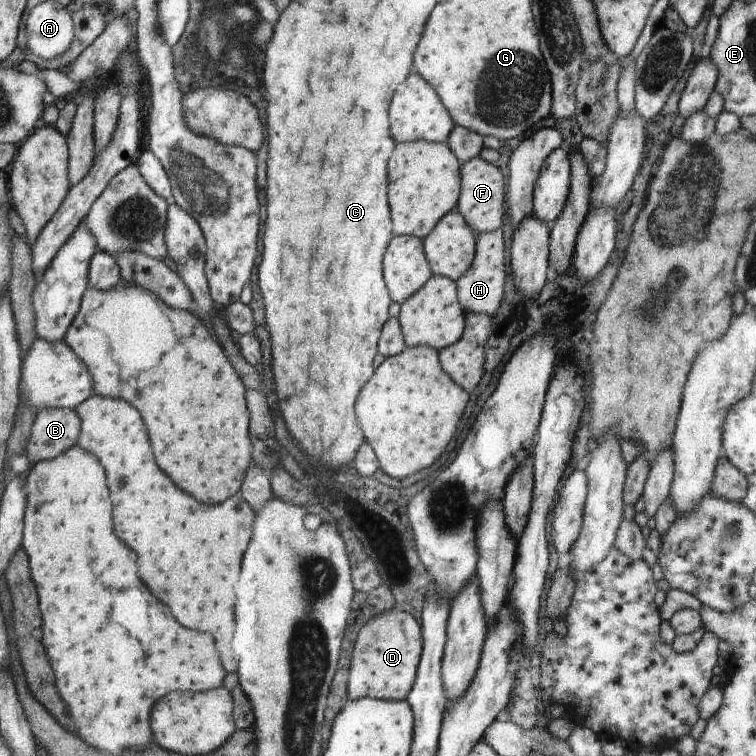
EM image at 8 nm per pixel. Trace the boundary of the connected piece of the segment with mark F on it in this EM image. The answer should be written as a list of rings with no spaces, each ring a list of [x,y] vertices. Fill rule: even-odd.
[[[474,158],[462,166],[462,193],[458,202],[458,212],[466,214],[466,221],[478,233],[490,233],[504,224],[504,180],[500,170],[484,159]]]

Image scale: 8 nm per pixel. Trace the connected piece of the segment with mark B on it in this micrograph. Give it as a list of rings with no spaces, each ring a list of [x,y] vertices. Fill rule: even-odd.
[[[76,409],[39,412],[26,455],[36,463],[62,457],[81,441],[83,421]]]

